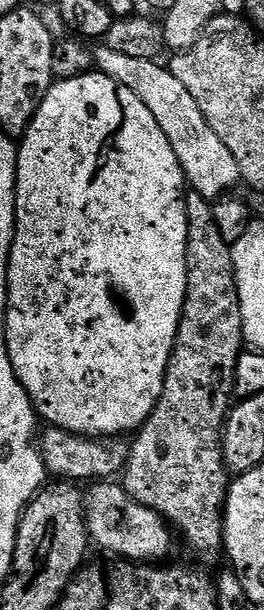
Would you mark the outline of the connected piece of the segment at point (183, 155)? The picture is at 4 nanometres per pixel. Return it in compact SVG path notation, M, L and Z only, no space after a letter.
M103 43L97 45L97 49L94 49L95 68L110 79L114 79L117 85L134 91L134 95L138 95L138 99L142 99L142 103L146 103L146 107L150 107L150 115L154 115L154 119L158 119L158 127L162 127L162 135L166 135L166 139L170 139L170 147L174 147L174 155L178 155L178 163L182 167L185 182L190 186L191 192L202 195L211 202L218 197L231 194L235 190L232 188L236 184L239 186L242 181L238 163L234 159L234 155L230 155L226 143L222 143L222 139L218 139L218 135L214 135L214 131L210 131L210 123L206 123L202 110L198 108L198 103L194 103L194 95L190 95L190 91L186 91L186 87L182 87L180 80L174 79L171 68L164 66L163 69L159 65L161 62L156 59L150 61L134 59L133 56L112 51Z

